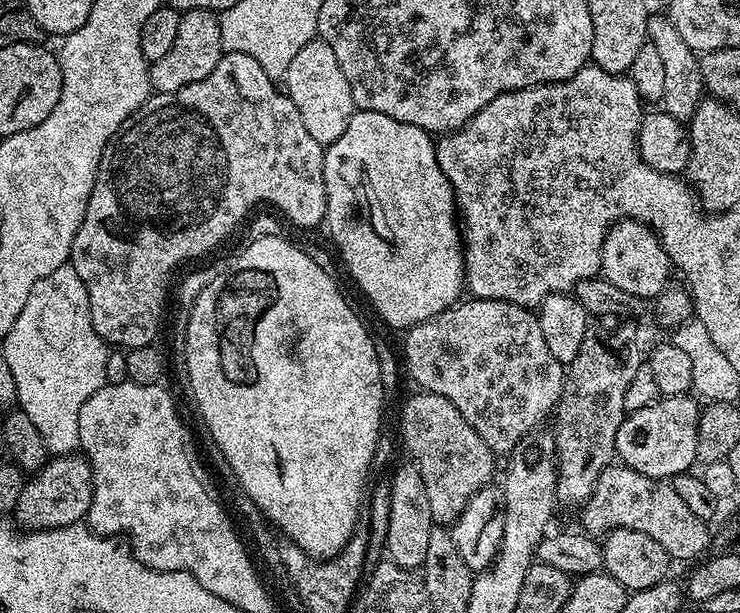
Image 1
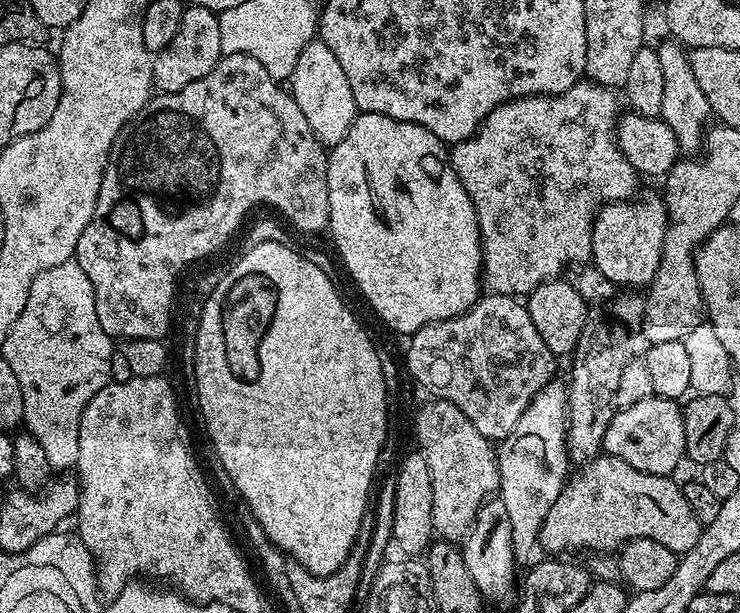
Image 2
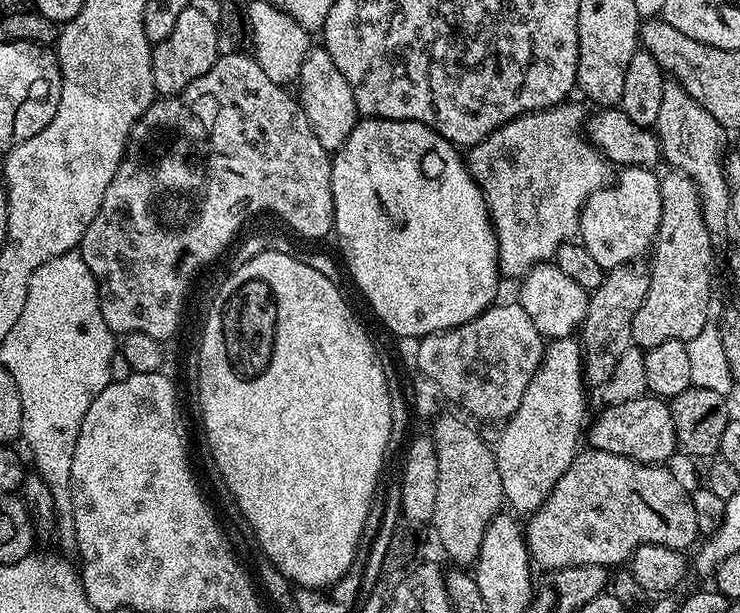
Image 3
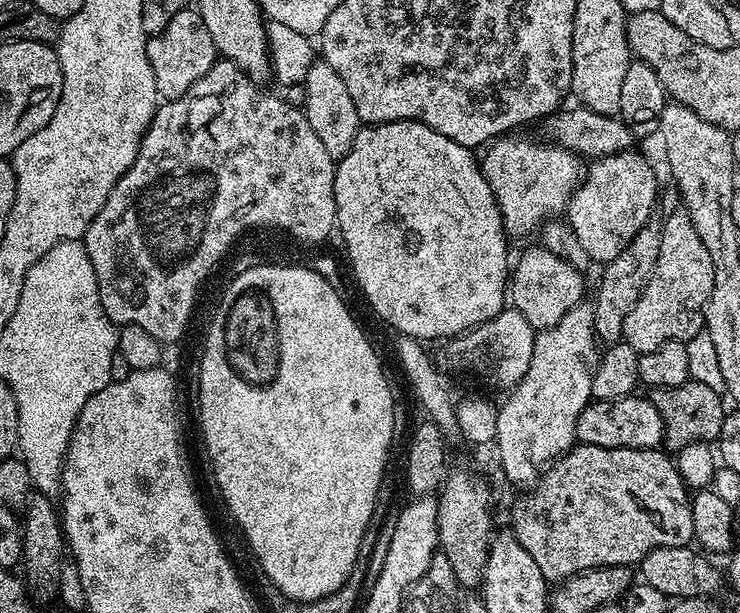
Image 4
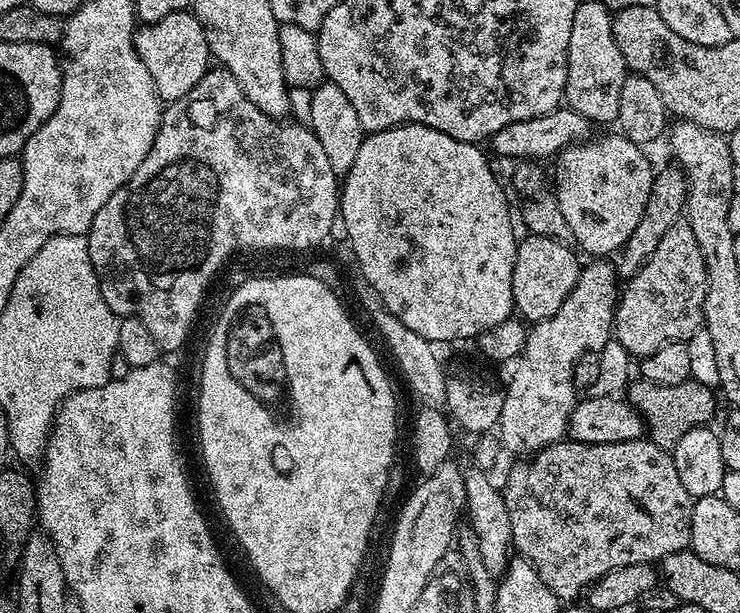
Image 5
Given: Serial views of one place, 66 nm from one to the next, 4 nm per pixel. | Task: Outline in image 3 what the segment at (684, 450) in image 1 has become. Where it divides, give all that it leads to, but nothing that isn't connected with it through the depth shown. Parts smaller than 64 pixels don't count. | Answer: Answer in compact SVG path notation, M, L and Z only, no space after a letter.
M645 394L627 400L621 404L609 404L601 407L596 421L586 428L587 443L598 450L606 450L606 454L629 456L643 464L663 465L672 455L677 455L676 431L672 409L667 399Z

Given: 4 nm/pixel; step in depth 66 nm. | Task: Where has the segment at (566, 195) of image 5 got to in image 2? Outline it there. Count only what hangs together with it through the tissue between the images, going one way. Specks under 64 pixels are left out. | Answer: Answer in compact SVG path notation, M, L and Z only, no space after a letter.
M659 195L642 196L605 204L592 221L591 263L602 270L612 284L628 290L640 290L640 287L651 285L660 265L664 230L668 227L668 210L663 199Z

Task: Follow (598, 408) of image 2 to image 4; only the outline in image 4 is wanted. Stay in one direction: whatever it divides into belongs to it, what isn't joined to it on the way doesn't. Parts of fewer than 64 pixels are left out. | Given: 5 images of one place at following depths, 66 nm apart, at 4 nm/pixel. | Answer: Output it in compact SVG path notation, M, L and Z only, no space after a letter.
M653 218L634 234L630 246L618 254L618 258L607 261L603 265L604 273L600 276L600 285L596 288L596 300L592 304L594 310L594 330L597 341L605 345L617 343L623 337L626 314L634 306L646 286L646 282L652 276L654 266L658 262L658 250L662 246L662 234L664 233L664 220Z

